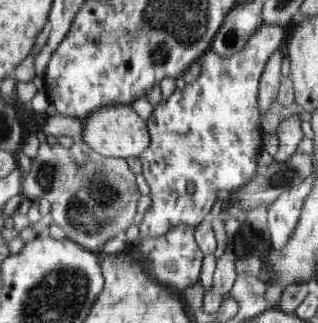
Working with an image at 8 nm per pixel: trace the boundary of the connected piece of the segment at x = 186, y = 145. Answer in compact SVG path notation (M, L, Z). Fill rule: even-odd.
M263 23L241 51L226 59L208 49L198 77L154 109L146 122L151 143L139 156L152 200L139 225L140 240L159 237L178 225L197 227L221 205L219 190L234 194L255 175L256 154L263 146L257 129L262 118L257 107L260 76L284 37L285 26ZM188 185L194 187L192 195L186 192Z

